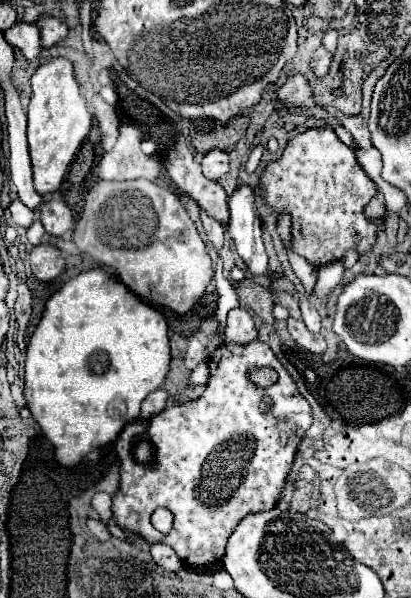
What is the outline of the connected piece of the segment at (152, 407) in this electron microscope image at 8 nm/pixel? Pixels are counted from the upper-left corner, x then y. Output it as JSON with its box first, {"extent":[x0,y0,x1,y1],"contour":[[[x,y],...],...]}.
{"extent":[140,388,168,418],"contour":[[[158,388],[158,390],[150,392],[150,396],[146,396],[146,400],[142,402],[140,416],[150,418],[150,416],[162,412],[166,408],[166,402],[168,402],[168,392],[164,388]]]}

